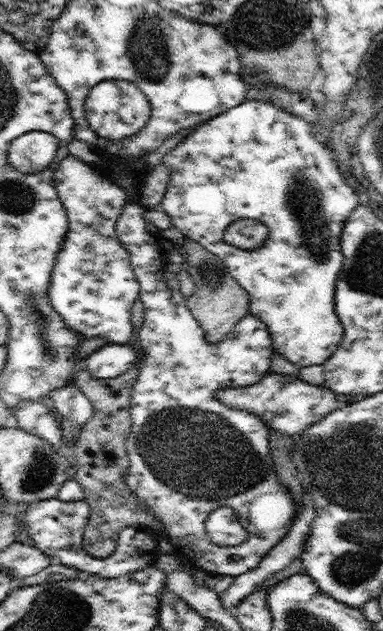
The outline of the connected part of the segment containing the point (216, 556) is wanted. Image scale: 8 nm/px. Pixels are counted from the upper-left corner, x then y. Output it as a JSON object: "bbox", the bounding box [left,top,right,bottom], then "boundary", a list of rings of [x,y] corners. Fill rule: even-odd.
{"bbox":[115,202,286,580],"boundary":[[[127,202],[115,226],[118,240],[121,241],[126,251],[129,252],[130,265],[133,267],[135,276],[140,284],[139,299],[143,303],[145,317],[142,326],[137,328],[142,354],[141,361],[139,362],[139,376],[135,384],[133,384],[133,390],[131,391],[132,408],[130,413],[132,414],[133,423],[132,428],[129,430],[127,443],[125,443],[125,452],[127,452],[127,456],[129,456],[129,471],[127,472],[126,483],[130,486],[129,492],[133,492],[133,496],[138,498],[141,504],[145,505],[164,524],[170,543],[175,548],[175,554],[179,554],[181,559],[187,557],[195,565],[194,567],[196,569],[207,572],[208,580],[219,575],[229,575],[229,577],[235,578],[241,576],[241,574],[245,574],[245,572],[252,571],[253,568],[257,568],[261,560],[265,558],[265,555],[277,544],[277,542],[269,542],[267,536],[259,536],[259,532],[251,526],[251,522],[249,522],[249,506],[251,506],[253,500],[259,498],[261,494],[279,492],[279,490],[285,489],[286,486],[279,480],[279,477],[277,477],[277,472],[275,472],[275,468],[273,468],[273,460],[269,458],[270,428],[265,424],[265,421],[261,418],[256,418],[252,413],[245,410],[229,408],[216,398],[216,392],[227,387],[251,387],[252,384],[263,380],[263,378],[271,372],[269,368],[271,368],[271,358],[273,358],[274,354],[272,340],[270,332],[264,325],[264,322],[251,314],[244,316],[221,342],[212,344],[206,339],[205,331],[201,328],[199,321],[189,312],[186,299],[180,291],[180,282],[177,278],[177,273],[181,267],[185,266],[182,252],[179,251],[178,248],[175,248],[175,245],[171,244],[167,238],[153,235],[149,233],[149,230],[145,229],[146,222],[145,219],[143,219],[143,213],[145,211],[145,208],[141,204]],[[223,506],[229,506],[237,513],[237,518],[240,520],[242,527],[248,532],[247,540],[242,545],[217,546],[209,540],[208,533],[206,532],[206,518],[209,516],[209,513]]]}

